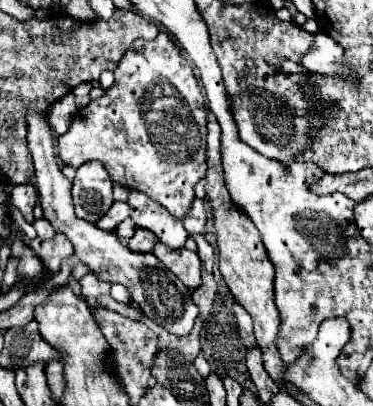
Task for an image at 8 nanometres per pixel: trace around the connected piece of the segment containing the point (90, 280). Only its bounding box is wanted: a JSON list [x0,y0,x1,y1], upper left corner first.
[80,272,110,298]

